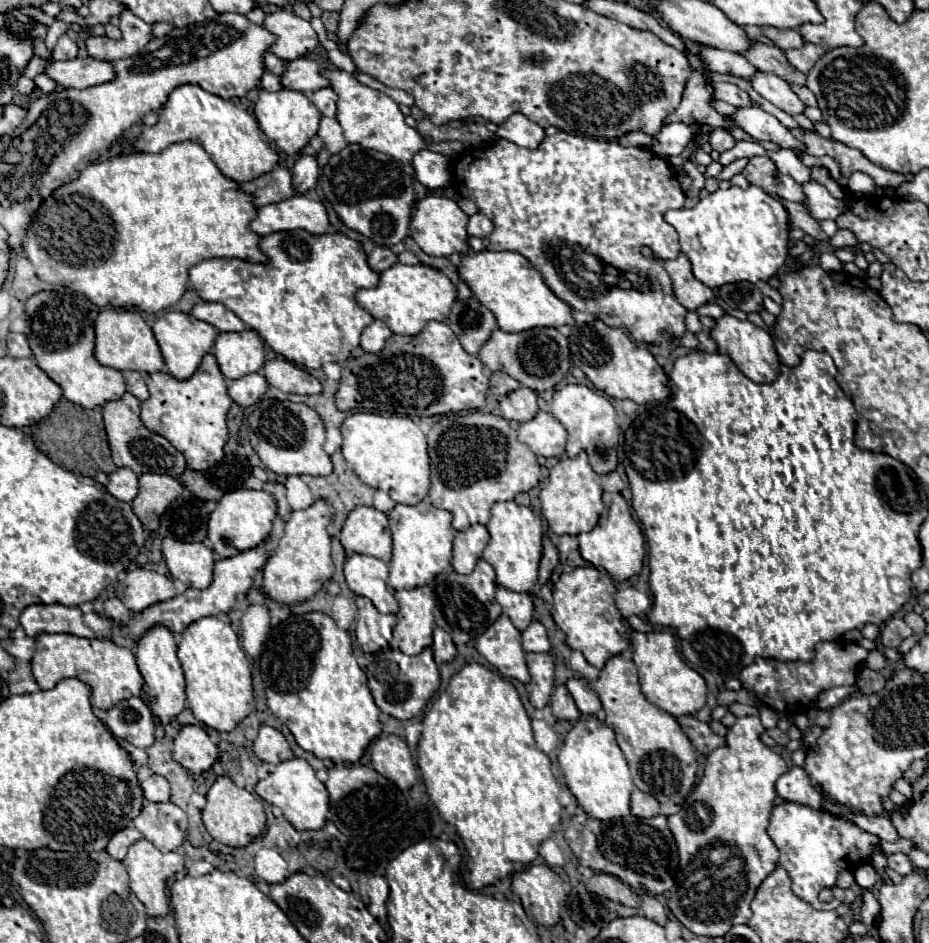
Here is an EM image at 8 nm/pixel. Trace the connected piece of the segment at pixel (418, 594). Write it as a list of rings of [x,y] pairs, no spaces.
[[[416,587],[410,591],[396,591],[396,599],[400,611],[390,645],[406,655],[418,655],[432,645],[436,594],[430,587]]]

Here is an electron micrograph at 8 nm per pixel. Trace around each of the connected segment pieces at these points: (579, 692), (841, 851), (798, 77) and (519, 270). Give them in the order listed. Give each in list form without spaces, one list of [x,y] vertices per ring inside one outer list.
[[[568,679],[566,687],[568,687],[570,695],[574,697],[582,715],[596,715],[602,709],[598,693],[588,683],[584,683],[582,679]]]
[[[782,803],[774,807],[768,825],[768,835],[780,849],[778,865],[788,871],[794,895],[812,903],[820,911],[836,909],[842,903],[842,899],[832,899],[830,903],[822,903],[820,899],[816,899],[824,887],[836,887],[836,877],[842,871],[842,863],[854,869],[858,863],[866,861],[874,849],[878,849],[876,835],[870,835],[856,824],[842,821],[840,817],[824,809],[816,811],[798,803]]]
[[[754,43],[754,47],[744,53],[744,57],[764,73],[774,73],[792,85],[806,85],[806,75],[798,73],[798,69],[794,69],[794,65],[790,65],[786,59],[784,51],[776,45]]]
[[[480,251],[464,255],[460,263],[460,277],[468,283],[478,301],[496,315],[502,331],[518,333],[534,327],[560,327],[574,323],[574,309],[552,293],[552,289],[542,281],[538,269],[534,269],[520,253]]]

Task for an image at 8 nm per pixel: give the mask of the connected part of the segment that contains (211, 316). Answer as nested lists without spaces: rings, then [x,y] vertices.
[[[200,301],[192,307],[192,315],[196,319],[202,319],[202,321],[214,325],[218,331],[242,331],[242,329],[246,329],[246,325],[230,309],[226,309],[222,303]]]

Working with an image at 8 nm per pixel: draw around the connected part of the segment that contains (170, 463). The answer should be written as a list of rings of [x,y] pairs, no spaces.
[[[124,393],[116,401],[108,401],[102,407],[104,415],[104,427],[112,451],[112,459],[118,467],[130,467],[136,475],[142,473],[162,473],[162,475],[172,475],[180,477],[186,469],[186,459],[184,455],[172,447],[168,439],[162,435],[146,429],[140,421],[140,401],[132,393]]]

